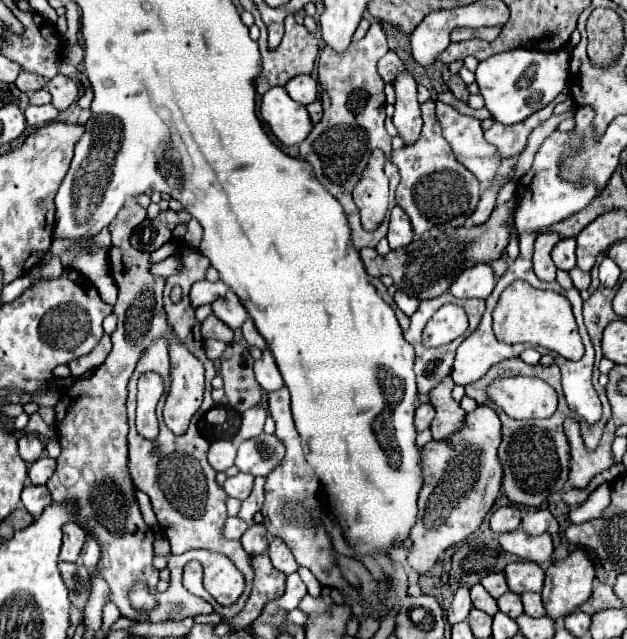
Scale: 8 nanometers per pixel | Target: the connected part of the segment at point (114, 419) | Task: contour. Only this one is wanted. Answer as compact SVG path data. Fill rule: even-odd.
M141 205L123 207L109 225L111 277L119 287L119 299L113 307L113 313L117 315L117 329L111 333L113 349L105 359L105 363L91 377L75 379L75 383L67 389L67 393L55 407L57 439L61 445L61 455L57 459L57 469L53 477L47 481L47 489L51 491L55 503L63 503L67 499L77 499L77 503L81 503L81 525L93 531L101 545L101 561L97 563L95 573L109 583L111 601L119 607L121 615L130 620L147 619L149 622L158 623L167 619L180 621L193 615L209 615L213 611L209 603L205 603L203 599L195 599L191 593L185 591L181 581L187 561L197 560L203 565L205 589L221 605L231 605L237 601L237 597L243 593L245 579L225 555L211 553L205 549L191 550L181 555L170 554L167 563L170 585L165 593L156 597L158 605L145 613L137 613L129 603L129 591L133 589L135 583L145 583L149 590L156 594L155 585L160 581L159 573L151 565L154 557L154 532L149 529L139 513L131 477L127 473L127 417L125 417L125 391L129 375L133 375L139 355L155 337L165 335L169 339L172 380L163 408L163 419L167 427L175 435L183 435L189 427L191 417L195 415L195 411L201 407L203 401L203 365L183 345L175 341L165 321L163 313L165 277L153 275L151 255L137 251L129 243L133 229L145 217L147 209L143 209Z

